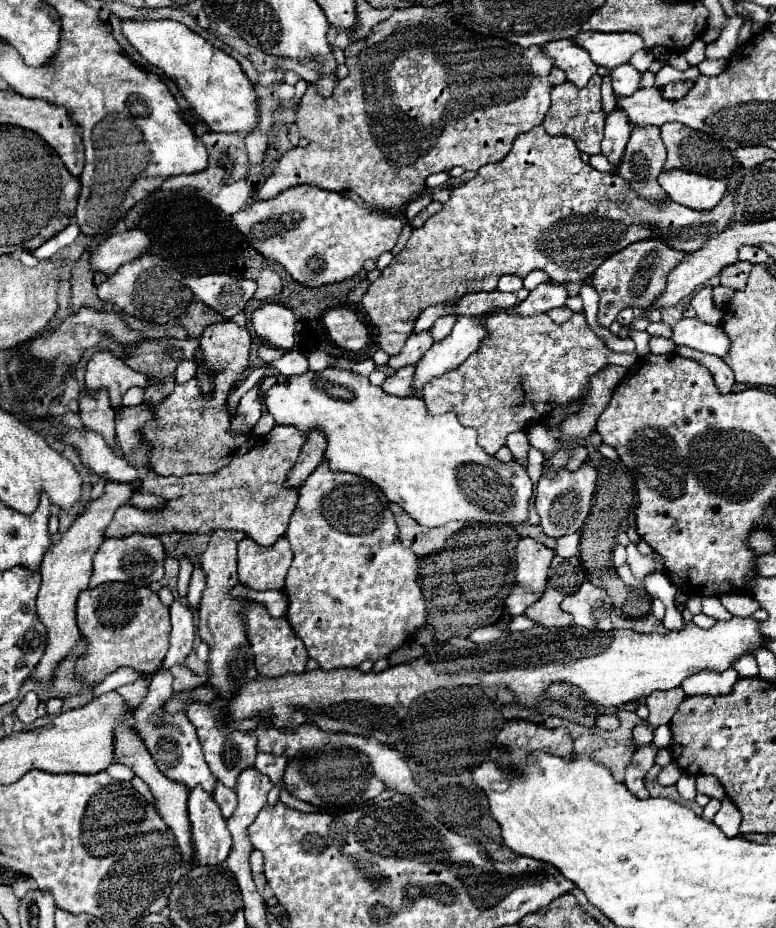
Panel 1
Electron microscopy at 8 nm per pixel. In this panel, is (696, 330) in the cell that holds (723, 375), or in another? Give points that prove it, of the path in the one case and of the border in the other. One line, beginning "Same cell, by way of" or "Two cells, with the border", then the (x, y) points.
Two cells, with the border (676, 346), (686, 345), (687, 347), (692, 347), (693, 349), (700, 351), (701, 353), (716, 355), (717, 357), (722, 358)

